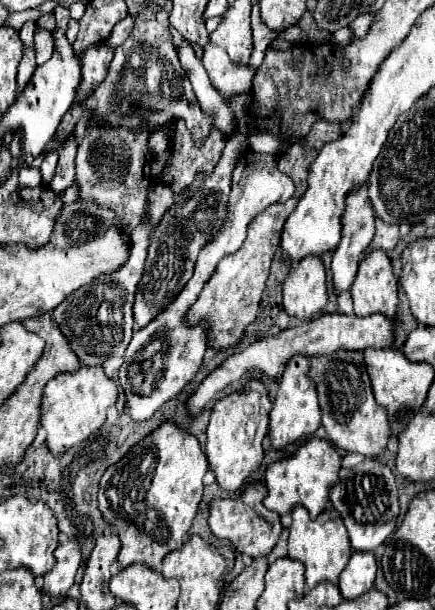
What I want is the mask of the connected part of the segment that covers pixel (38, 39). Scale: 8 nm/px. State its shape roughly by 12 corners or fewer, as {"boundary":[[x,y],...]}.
{"boundary":[[38,28],[34,34],[36,62],[42,66],[54,50],[54,36]]}

